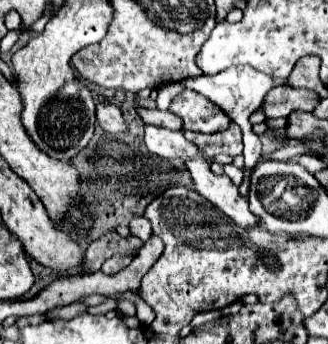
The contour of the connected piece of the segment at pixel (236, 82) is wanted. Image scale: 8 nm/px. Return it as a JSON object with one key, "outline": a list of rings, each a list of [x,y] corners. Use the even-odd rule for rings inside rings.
{"outline":[[[234,65],[232,69],[224,69],[216,75],[200,75],[200,77],[186,77],[180,81],[180,85],[184,85],[190,91],[196,91],[200,95],[204,95],[208,101],[212,101],[214,105],[218,105],[234,123],[238,123],[242,127],[244,133],[244,159],[246,159],[246,167],[254,167],[260,159],[262,153],[262,143],[260,137],[256,133],[252,133],[252,125],[248,121],[250,113],[262,107],[264,95],[272,89],[272,87],[287,85],[286,79],[274,78],[252,69],[250,65]]]}

